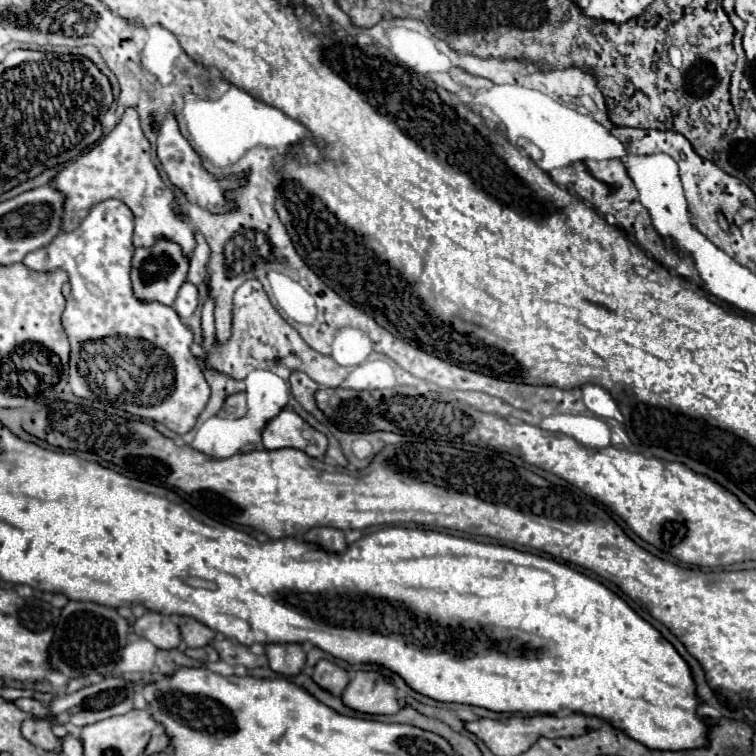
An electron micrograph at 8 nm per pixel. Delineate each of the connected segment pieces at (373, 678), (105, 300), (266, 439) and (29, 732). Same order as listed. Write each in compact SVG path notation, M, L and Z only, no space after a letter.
M356 672L342 694L344 706L362 714L396 714L396 688L378 672Z
M104 200L94 204L88 216L72 232L60 232L48 246L30 252L24 264L30 270L62 268L68 272L72 294L62 314L62 326L70 340L70 388L74 396L106 402L118 410L134 416L164 424L176 434L186 434L196 424L196 418L204 410L210 388L204 380L198 360L190 354L192 332L180 322L172 306L158 302L138 302L132 296L130 286L130 262L132 262L132 232L134 216L130 208L120 200Z
M284 408L266 424L262 432L262 444L266 450L296 448L312 458L324 458L328 440L322 432L306 424L294 410Z
M36 718L24 720L22 736L44 752L60 752L60 740L54 736L48 720L36 720Z

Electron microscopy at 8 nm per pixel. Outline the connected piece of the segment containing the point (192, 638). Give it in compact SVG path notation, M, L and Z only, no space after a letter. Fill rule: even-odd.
M176 616L176 624L178 624L182 640L186 642L188 648L206 646L214 638L214 632L208 626L204 626L202 622L198 622L190 616Z

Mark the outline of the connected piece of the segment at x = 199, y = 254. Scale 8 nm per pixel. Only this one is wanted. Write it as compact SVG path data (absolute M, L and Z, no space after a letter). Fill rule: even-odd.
M196 230L196 250L190 256L190 270L188 270L188 282L192 284L200 284L206 276L206 262L208 262L208 244L204 240L204 236Z

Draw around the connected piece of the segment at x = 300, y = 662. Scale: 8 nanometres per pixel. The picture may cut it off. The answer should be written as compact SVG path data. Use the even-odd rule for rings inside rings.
M268 644L266 656L270 668L282 676L300 674L306 662L306 654L300 644Z

